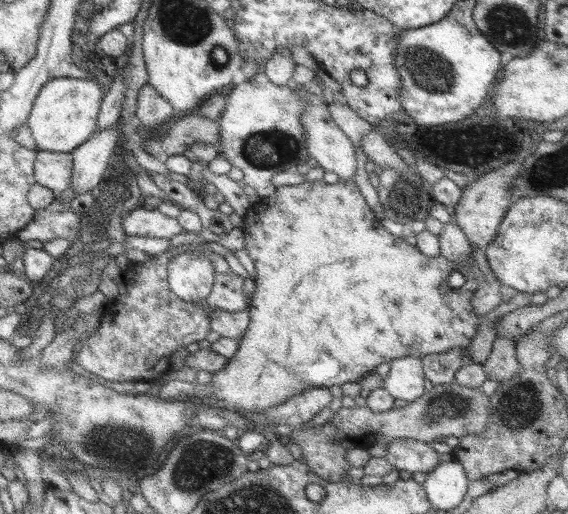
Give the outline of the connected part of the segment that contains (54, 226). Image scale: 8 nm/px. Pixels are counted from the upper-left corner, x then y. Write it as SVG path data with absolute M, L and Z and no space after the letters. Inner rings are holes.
M57 199L51 206L37 210L33 222L19 234L23 241L40 240L42 243L51 242L55 238L65 238L77 242L79 237L79 214Z

